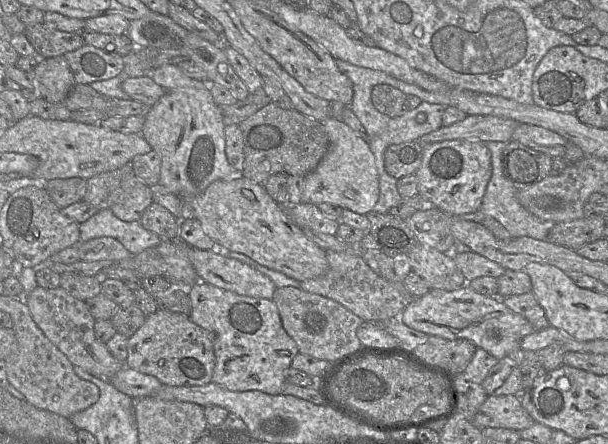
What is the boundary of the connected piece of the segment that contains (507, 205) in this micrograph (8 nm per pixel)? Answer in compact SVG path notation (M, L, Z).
M489 141L485 142L491 153L491 178L488 182L485 194L482 198L479 213L495 218L511 234L513 238L528 236L534 239L546 241L549 230L552 227L551 222L539 219L537 216L525 209L517 200L518 190L512 182L505 176L502 164L502 153L506 147L505 142Z

